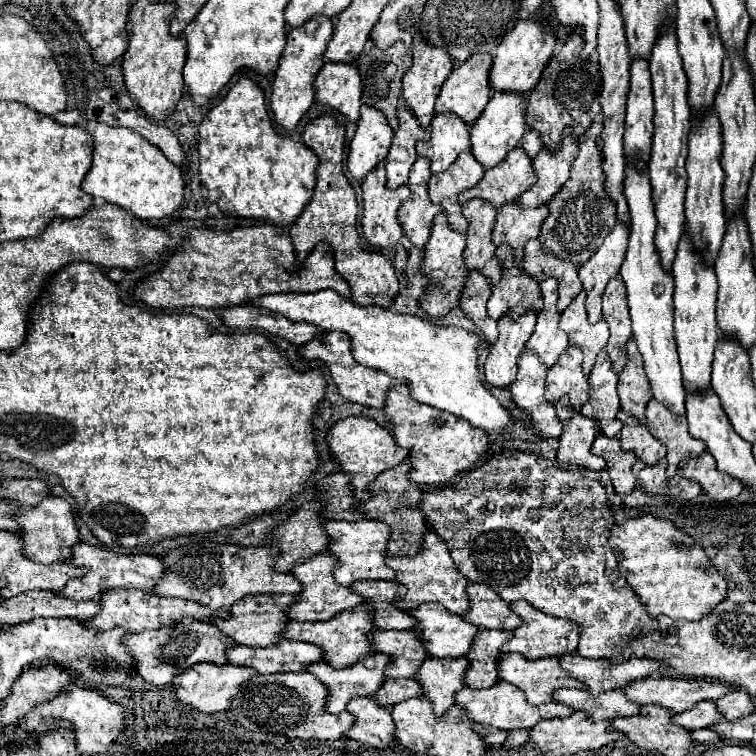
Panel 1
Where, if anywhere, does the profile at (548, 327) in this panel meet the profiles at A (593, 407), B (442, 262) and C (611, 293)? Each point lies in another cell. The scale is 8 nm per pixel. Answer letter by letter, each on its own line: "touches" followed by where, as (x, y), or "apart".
A: apart
B: apart
C: apart

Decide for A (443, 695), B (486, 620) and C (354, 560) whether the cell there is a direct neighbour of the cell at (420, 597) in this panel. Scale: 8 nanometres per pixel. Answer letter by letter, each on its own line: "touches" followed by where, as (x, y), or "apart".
A: apart
B: touches (468, 598)
C: touches (390, 567)

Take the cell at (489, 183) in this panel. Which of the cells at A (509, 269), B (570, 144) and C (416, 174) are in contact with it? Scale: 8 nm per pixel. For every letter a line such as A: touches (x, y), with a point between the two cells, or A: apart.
A: apart
B: touches (535, 178)
C: apart

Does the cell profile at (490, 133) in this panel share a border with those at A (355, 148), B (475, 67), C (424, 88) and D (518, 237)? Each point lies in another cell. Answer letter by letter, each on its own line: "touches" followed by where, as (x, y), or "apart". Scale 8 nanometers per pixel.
A: apart
B: touches (484, 108)
C: apart
D: apart

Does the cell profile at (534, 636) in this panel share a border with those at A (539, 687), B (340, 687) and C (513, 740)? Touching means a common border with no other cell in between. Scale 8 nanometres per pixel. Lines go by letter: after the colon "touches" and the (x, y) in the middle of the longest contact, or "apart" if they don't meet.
A: touches (529, 658)
B: apart
C: apart

